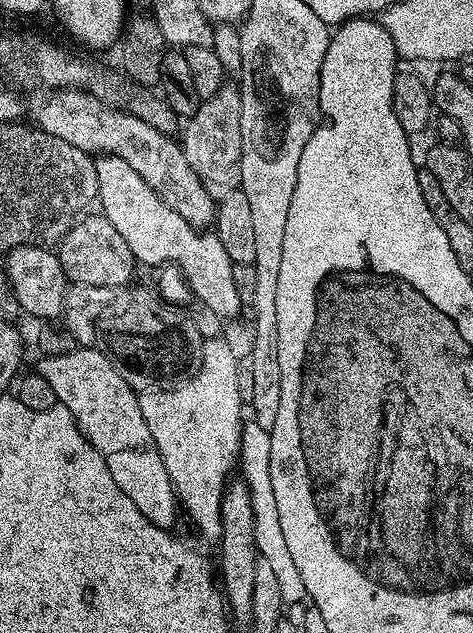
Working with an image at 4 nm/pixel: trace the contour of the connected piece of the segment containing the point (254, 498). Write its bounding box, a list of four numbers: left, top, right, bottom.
[239,421,306,603]

